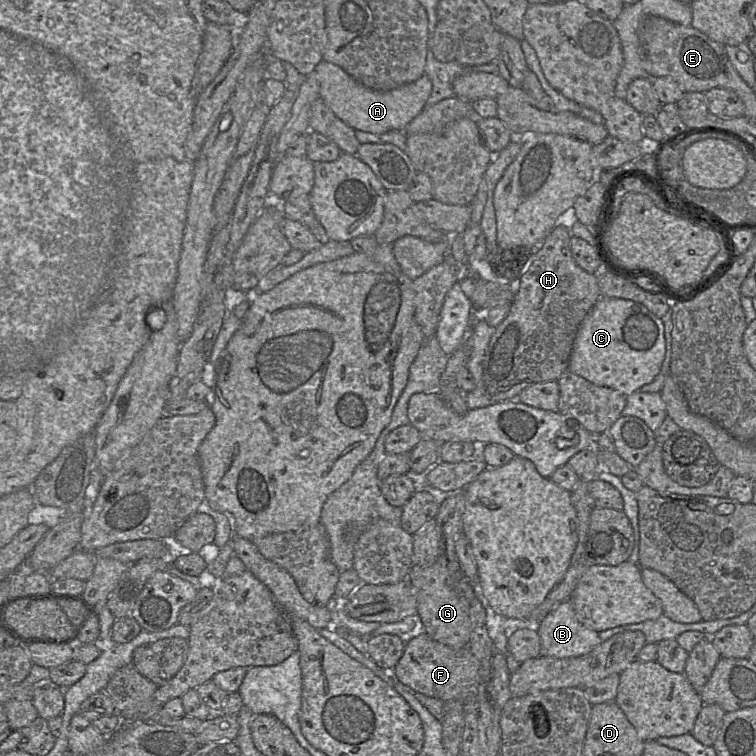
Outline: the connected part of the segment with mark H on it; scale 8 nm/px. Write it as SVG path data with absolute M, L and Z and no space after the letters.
M558 223L534 250L530 262L515 284L515 296L510 310L495 328L483 360L483 380L494 403L518 398L520 392L532 384L557 381L568 371L573 342L579 325L602 296L598 275L580 268L571 254L572 234L566 223Z

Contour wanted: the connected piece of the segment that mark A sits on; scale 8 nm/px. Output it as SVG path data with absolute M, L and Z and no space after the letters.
M326 60L315 67L314 75L319 84L320 98L327 107L353 129L370 133L404 131L410 121L423 110L432 92L431 80L425 73L418 80L390 91L367 88L341 67Z

